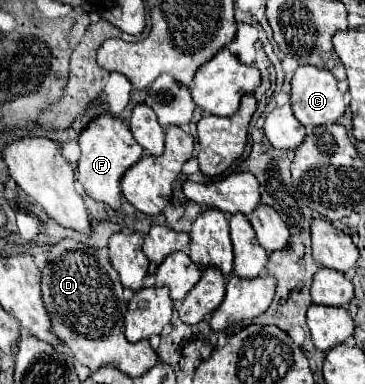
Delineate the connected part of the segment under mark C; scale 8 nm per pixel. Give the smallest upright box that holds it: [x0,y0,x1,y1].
[291,66,345,126]

